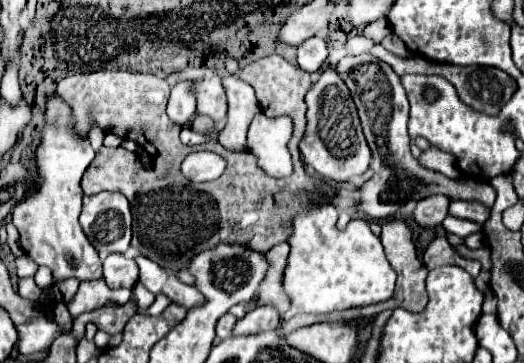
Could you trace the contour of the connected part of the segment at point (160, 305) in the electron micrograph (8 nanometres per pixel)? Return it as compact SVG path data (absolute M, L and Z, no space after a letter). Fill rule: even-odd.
M156 295L154 303L148 307L148 309L138 309L140 315L160 315L172 301L166 297L166 295Z

